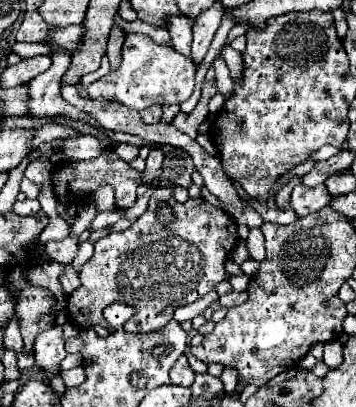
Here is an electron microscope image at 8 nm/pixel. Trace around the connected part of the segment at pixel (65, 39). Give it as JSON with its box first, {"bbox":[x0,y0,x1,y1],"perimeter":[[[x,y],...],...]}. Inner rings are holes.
{"bbox":[47,25,83,53],"perimeter":[[[71,25],[71,27],[65,27],[65,29],[55,29],[53,39],[47,45],[51,47],[51,51],[55,47],[67,47],[73,53],[79,39],[83,39],[83,27],[81,25]]]}

